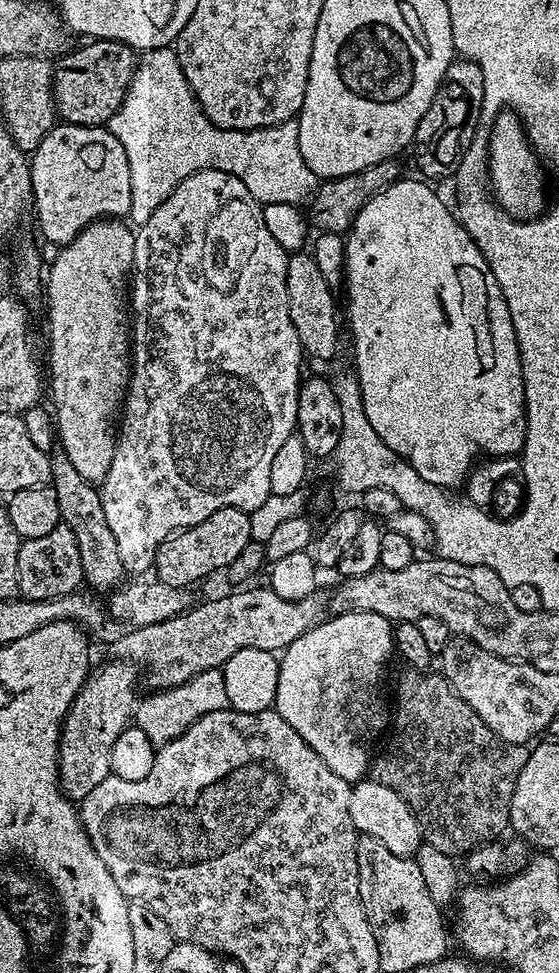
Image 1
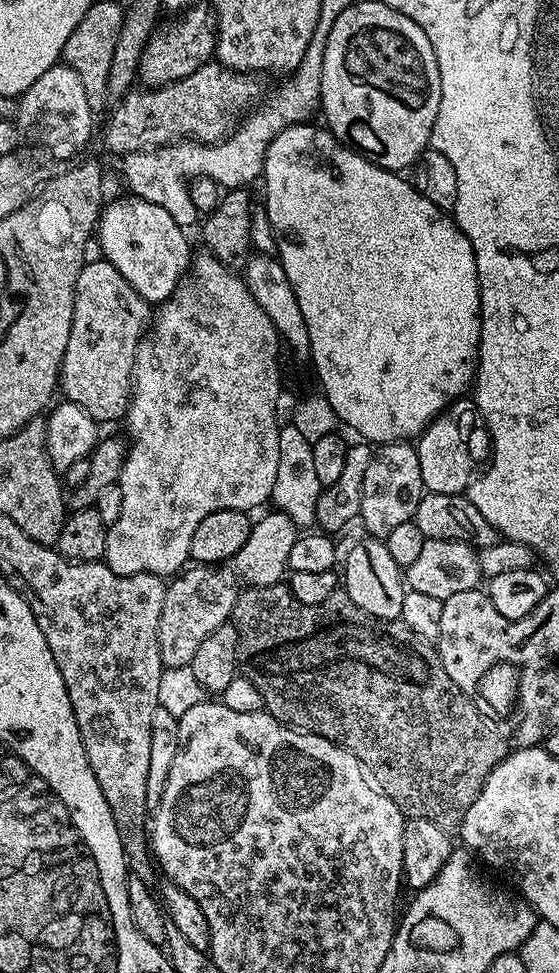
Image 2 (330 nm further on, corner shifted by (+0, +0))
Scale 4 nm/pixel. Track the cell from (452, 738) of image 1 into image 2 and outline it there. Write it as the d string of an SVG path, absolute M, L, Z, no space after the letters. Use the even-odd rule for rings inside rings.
M284 582L261 588L245 587L236 597L230 622L238 630L239 667L248 668L246 677L261 695L263 711L269 712L274 719L287 724L289 728L313 732L315 736L326 738L336 747L344 748L350 754L354 754L364 763L364 768L376 783L376 787L381 788L400 807L405 817L434 822L434 826L449 834L459 829L461 822L466 818L466 810L470 810L474 798L478 798L486 778L490 778L494 766L502 763L504 757L508 755L510 744L496 726L472 705L470 698L462 694L462 690L458 690L454 678L446 674L440 661L439 651L433 645L418 638L418 634L414 634L414 630L406 627L400 619L383 620L366 614L366 610L358 610L358 606L350 602L350 598L343 590L332 592L330 598L326 598L326 602L318 602L318 606L306 606L292 596L292 591Z

